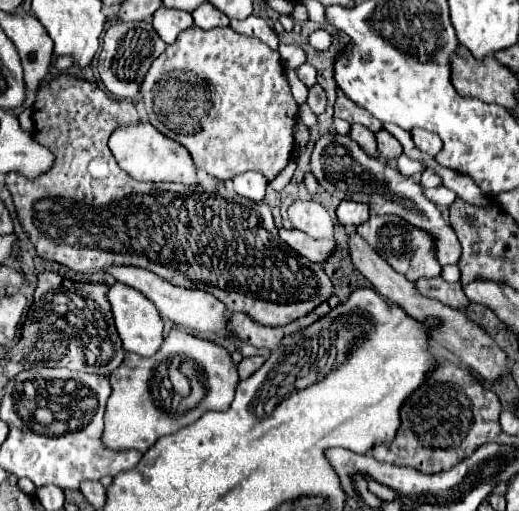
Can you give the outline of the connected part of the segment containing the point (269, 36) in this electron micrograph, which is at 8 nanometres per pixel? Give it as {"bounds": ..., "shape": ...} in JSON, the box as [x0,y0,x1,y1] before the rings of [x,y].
{"bounds":[231,16,277,50],"shape":[[[249,16],[247,20],[231,20],[231,28],[235,32],[255,36],[261,42],[265,42],[271,50],[277,50],[277,34],[271,30],[271,26],[259,18],[259,16]]]}

